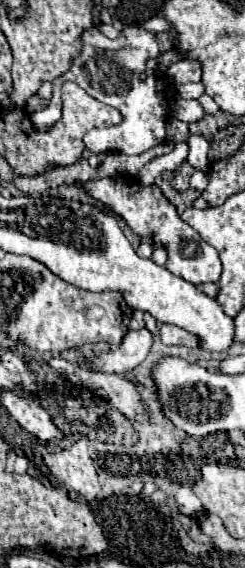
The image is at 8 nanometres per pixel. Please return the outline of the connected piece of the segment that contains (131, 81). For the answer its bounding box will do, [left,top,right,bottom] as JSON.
[31,27,169,155]

